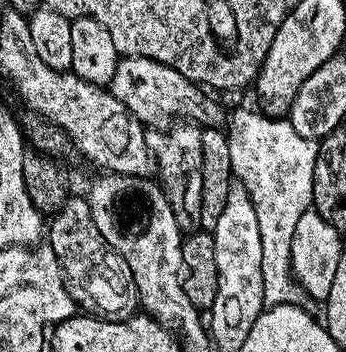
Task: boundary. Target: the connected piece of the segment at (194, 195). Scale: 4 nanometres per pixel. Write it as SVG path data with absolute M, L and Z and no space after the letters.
M177 124L168 130L146 129L145 139L147 148L153 155L156 173L161 173L159 177L160 185L165 191L167 200L175 212L175 220L181 226L182 231L193 232L198 229L201 221L201 193L203 192L203 140L201 135L202 127L197 124Z

